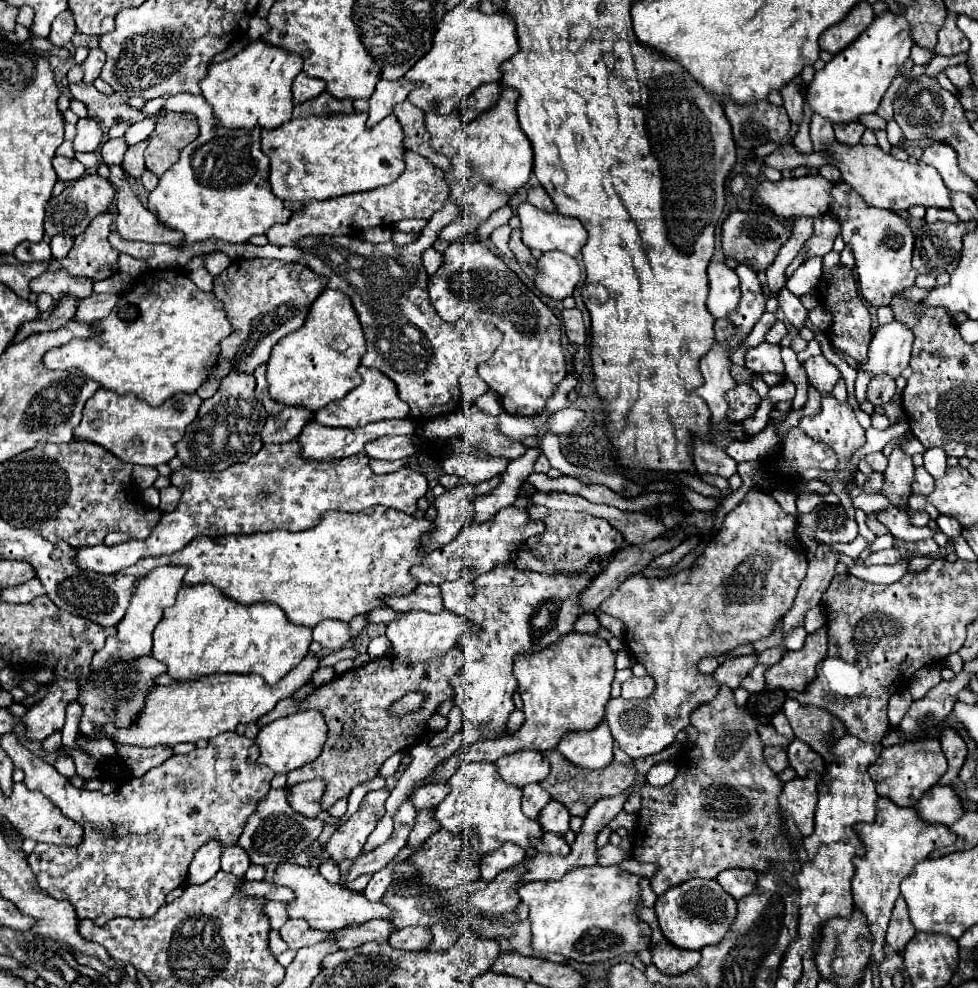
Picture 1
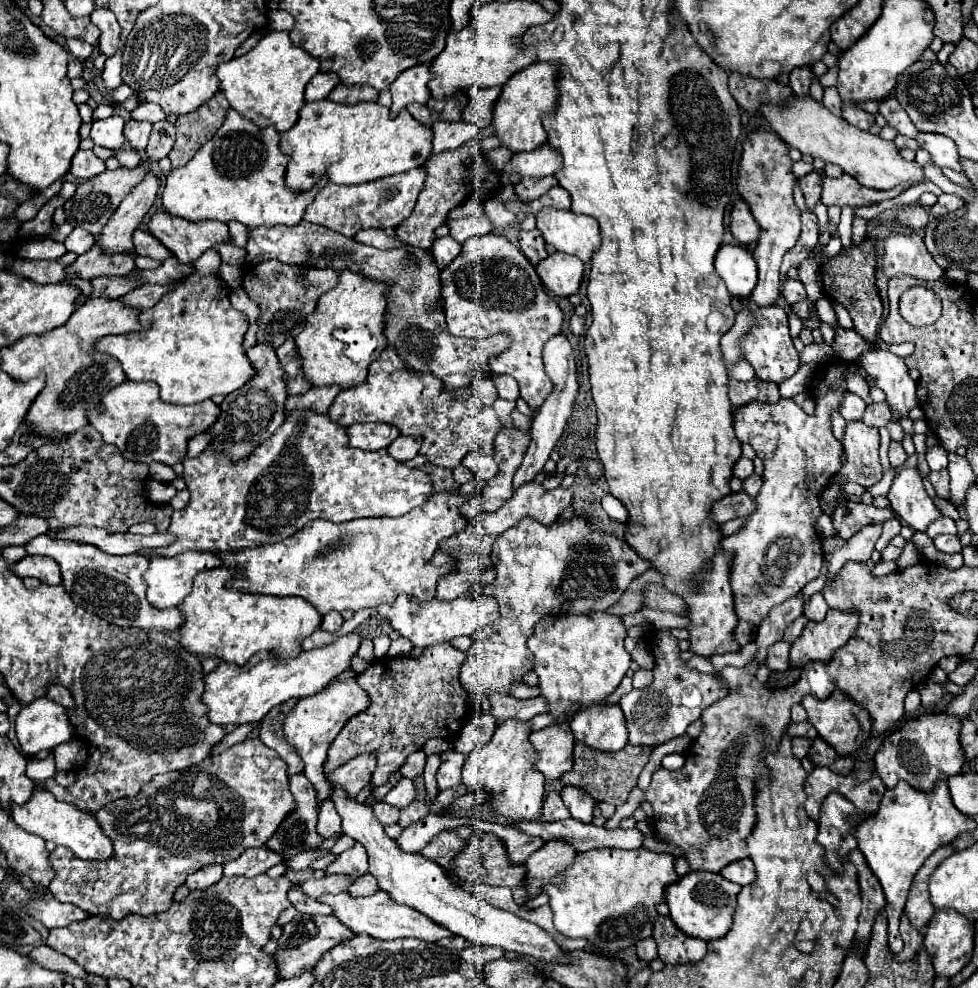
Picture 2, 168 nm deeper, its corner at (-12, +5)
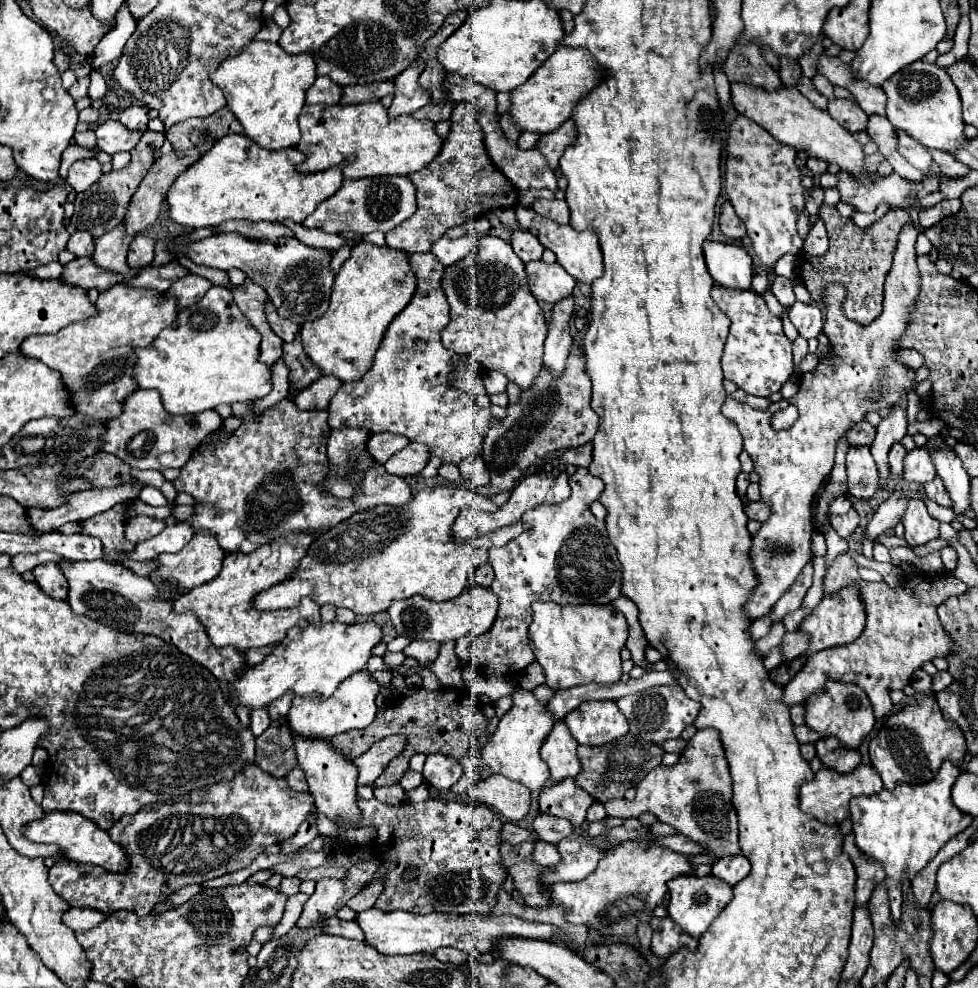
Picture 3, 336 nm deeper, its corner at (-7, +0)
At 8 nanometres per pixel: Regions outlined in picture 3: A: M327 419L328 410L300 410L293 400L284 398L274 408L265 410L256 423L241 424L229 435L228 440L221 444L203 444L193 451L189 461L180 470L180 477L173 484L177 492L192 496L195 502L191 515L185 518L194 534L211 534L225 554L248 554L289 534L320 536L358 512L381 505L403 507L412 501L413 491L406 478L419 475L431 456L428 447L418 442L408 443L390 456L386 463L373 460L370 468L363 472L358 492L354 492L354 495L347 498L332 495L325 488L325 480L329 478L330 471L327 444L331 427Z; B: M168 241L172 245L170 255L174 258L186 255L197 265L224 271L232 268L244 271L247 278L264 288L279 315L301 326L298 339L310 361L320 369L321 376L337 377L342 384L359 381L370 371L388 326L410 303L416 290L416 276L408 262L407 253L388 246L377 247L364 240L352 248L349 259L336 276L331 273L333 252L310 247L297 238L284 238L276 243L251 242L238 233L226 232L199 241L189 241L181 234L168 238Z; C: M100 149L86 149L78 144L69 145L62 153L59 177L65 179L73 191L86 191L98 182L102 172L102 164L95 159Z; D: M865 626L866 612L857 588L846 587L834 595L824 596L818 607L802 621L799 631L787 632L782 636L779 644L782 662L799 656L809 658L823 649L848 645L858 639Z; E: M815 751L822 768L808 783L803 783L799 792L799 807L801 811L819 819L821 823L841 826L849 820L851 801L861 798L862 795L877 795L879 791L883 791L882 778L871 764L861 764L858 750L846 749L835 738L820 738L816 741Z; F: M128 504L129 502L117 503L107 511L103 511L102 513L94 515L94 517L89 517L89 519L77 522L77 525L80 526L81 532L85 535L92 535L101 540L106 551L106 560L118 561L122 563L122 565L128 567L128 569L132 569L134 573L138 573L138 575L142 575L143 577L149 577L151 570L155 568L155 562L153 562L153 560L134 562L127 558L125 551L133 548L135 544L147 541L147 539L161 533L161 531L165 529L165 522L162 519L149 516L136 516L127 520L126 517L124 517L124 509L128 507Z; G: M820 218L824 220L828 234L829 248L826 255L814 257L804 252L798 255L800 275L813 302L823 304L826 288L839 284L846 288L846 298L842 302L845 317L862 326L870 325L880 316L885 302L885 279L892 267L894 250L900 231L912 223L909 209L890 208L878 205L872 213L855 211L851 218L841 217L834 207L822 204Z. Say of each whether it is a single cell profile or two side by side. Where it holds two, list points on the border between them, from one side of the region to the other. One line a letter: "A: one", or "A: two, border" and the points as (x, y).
A: two, border (383, 463), (383, 466), (392, 474), (405, 478)
B: two, border (335, 276), (330, 286), (327, 308), (317, 318), (306, 321), (301, 326)
C: two, border (94, 158), (79, 158), (68, 169), (66, 179)
D: two, border (799, 631), (808, 636), (807, 646), (802, 653), (803, 655)
E: two, border (861, 764), (848, 772), (839, 772), (822, 766)
F: two, border (127, 520), (124, 523), (124, 535), (134, 544)
G: two, border (891, 208), (868, 226), (861, 227), (855, 224), (851, 218)

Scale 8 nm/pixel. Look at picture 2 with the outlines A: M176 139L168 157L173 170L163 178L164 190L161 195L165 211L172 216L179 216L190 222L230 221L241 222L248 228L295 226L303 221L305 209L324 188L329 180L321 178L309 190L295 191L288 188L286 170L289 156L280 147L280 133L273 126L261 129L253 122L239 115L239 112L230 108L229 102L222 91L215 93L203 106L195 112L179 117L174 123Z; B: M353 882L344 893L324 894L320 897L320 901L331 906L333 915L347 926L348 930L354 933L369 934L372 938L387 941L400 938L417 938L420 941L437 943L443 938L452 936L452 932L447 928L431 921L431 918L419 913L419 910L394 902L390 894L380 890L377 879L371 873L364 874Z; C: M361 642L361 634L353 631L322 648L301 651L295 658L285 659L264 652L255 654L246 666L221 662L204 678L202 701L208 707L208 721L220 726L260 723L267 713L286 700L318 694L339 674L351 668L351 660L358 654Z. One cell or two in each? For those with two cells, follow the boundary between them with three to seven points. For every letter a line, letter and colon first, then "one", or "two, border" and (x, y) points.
A: two, border (230, 108), (226, 112), (224, 122), (196, 154), (183, 165), (173, 169)
B: two, border (379, 889), (369, 895), (357, 897), (346, 891)
C: one

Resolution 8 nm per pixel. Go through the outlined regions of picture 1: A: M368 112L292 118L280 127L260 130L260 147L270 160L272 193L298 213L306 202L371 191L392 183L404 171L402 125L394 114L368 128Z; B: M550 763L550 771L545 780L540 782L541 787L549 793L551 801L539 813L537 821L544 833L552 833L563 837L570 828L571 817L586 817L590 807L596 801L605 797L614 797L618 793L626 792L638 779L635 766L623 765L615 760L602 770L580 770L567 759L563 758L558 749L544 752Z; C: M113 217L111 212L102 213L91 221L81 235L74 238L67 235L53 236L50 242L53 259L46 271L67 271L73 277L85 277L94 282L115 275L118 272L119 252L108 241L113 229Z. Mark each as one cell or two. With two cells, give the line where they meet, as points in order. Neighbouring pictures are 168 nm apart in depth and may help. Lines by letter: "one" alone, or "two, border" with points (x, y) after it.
A: one
B: two, border (552, 800), (558, 800), (572, 816)
C: two, border (74, 238), (73, 244), (66, 255), (53, 259)

